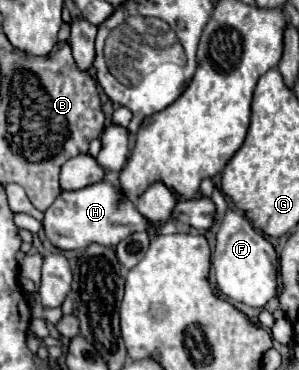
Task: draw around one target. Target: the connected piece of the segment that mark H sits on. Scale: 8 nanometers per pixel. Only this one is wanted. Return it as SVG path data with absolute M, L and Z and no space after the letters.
M100 182L100 184L92 184L88 188L82 190L74 190L74 192L62 192L52 206L44 212L44 232L46 236L52 240L52 234L76 240L76 242L64 242L64 250L70 248L84 248L90 242L96 244L104 244L104 246L116 246L120 240L124 240L126 236L130 236L132 232L144 232L148 228L148 222L144 220L144 216L140 216L140 212L136 212L136 206L122 198L122 194L108 182Z

